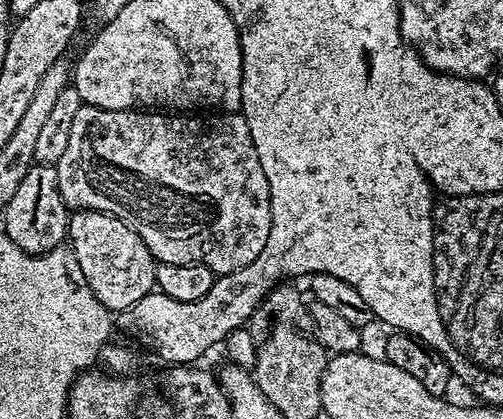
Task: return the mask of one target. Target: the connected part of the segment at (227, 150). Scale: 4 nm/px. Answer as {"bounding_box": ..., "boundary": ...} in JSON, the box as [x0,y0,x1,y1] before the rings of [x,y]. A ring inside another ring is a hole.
{"bounding_box":[57,103,272,275],"boundary":[[[83,103],[80,111],[76,111],[76,119],[72,123],[72,131],[68,138],[68,147],[64,151],[64,155],[60,155],[57,166],[58,170],[58,186],[60,187],[60,195],[64,199],[67,209],[77,211],[79,209],[91,209],[92,211],[100,211],[101,213],[110,213],[114,217],[119,217],[125,225],[132,227],[132,231],[136,231],[140,235],[140,239],[148,247],[148,251],[154,256],[155,262],[158,263],[176,263],[177,265],[203,265],[208,267],[216,275],[223,273],[231,273],[232,271],[240,271],[244,267],[248,267],[248,263],[252,263],[252,259],[256,259],[256,255],[260,255],[260,251],[264,251],[264,247],[268,243],[268,235],[272,227],[272,207],[270,206],[270,188],[268,187],[268,178],[264,176],[264,167],[260,167],[260,155],[256,155],[256,143],[252,143],[252,131],[248,131],[248,123],[241,112],[238,111],[218,111],[213,115],[171,115],[166,111],[135,111],[132,109],[101,109],[95,105]]]}

